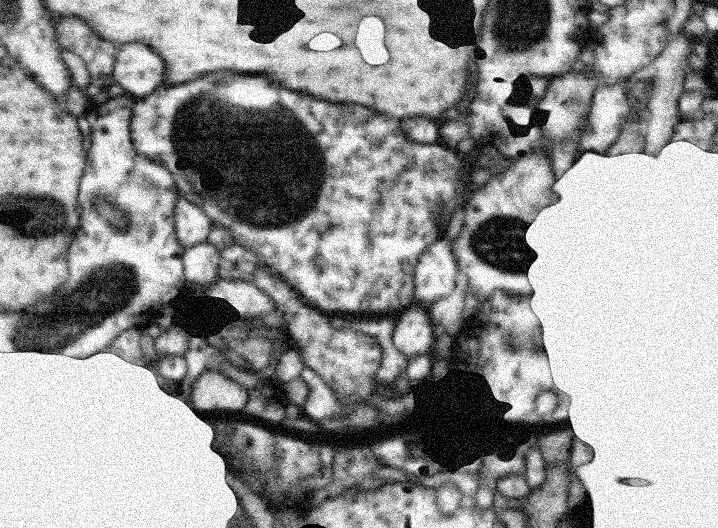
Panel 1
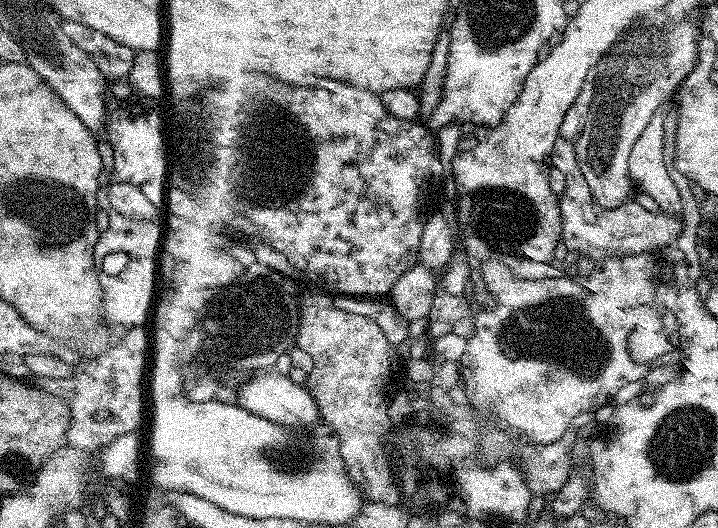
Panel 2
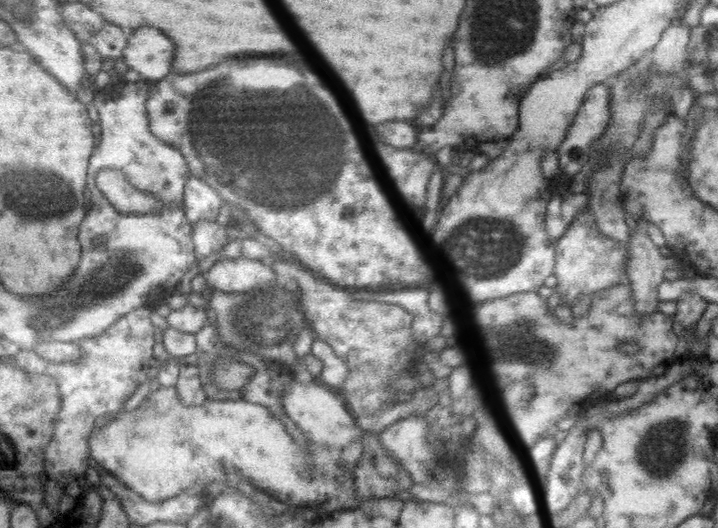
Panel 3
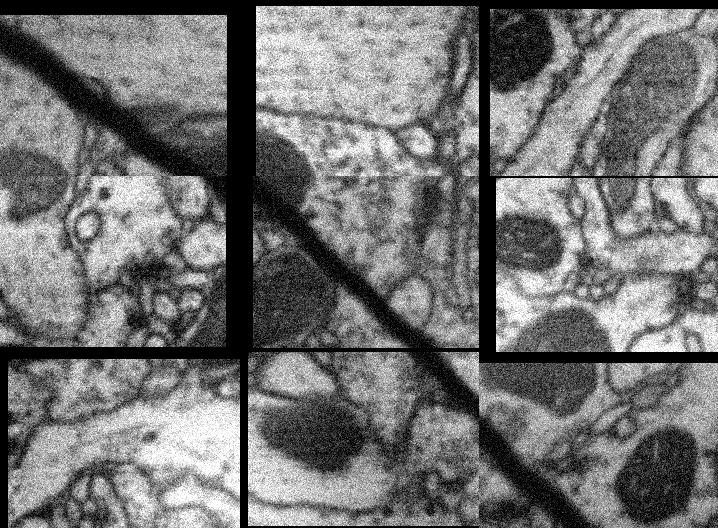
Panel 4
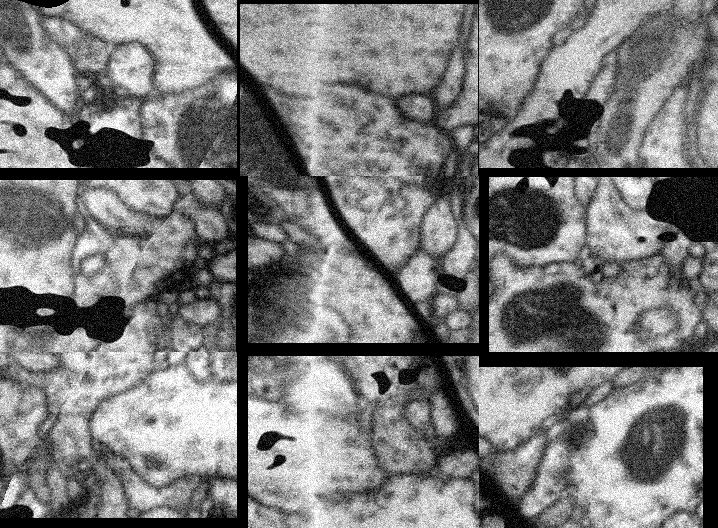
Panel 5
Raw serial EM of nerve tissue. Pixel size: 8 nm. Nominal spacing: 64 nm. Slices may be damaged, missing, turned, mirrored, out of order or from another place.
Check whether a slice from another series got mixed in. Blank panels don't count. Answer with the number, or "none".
none

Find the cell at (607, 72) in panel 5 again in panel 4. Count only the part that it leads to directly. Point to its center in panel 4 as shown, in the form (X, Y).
(591, 147)

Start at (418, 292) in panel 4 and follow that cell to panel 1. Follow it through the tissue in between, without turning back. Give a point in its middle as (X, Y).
(414, 331)

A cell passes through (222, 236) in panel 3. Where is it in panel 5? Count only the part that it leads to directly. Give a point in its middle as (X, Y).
(105, 205)

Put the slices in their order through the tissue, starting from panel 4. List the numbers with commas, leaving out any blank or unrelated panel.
4, 2, 5, 3, 1

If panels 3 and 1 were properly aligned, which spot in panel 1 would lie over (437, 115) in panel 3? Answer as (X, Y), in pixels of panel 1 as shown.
(458, 110)

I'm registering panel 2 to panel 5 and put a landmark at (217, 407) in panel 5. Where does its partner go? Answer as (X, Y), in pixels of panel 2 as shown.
(190, 426)

